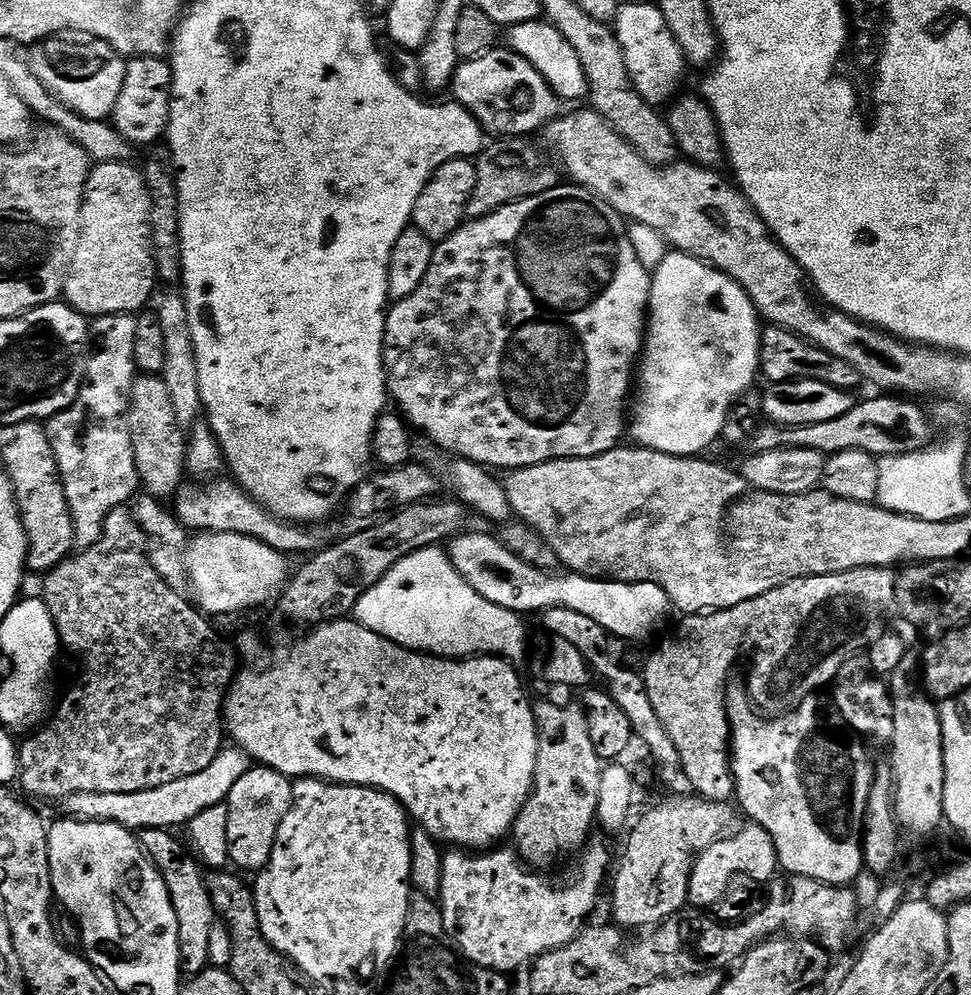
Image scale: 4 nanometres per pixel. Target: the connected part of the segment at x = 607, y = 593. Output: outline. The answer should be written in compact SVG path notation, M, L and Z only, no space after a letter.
M465 530L447 545L446 551L452 557L454 570L458 570L458 574L462 574L462 578L466 578L466 582L470 582L470 586L474 586L474 590L478 590L478 594L482 594L482 598L517 614L525 614L524 612L541 614L550 608L578 611L598 622L598 625L604 627L613 637L624 641L644 640L647 636L654 635L656 627L666 623L668 615L673 615L674 612L666 590L662 590L658 586L615 584L613 580L592 580L588 576L575 574L563 574L564 576L549 574L547 571L528 565L522 558L516 557L495 535L494 537L487 536L484 532Z

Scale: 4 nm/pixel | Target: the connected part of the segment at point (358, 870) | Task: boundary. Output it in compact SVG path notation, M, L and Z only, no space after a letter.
M300 778L292 785L292 805L290 810L286 814L286 818L282 818L282 826L278 826L278 838L274 842L274 850L270 854L270 862L267 868L261 868L258 875L255 877L256 884L254 883L254 893L256 901L256 912L258 926L261 934L264 936L264 941L274 951L280 953L282 957L293 960L297 964L299 971L312 972L312 976L344 976L348 972L352 972L352 968L356 968L356 964L360 964L360 960L368 960L368 956L372 956L372 952L381 952L386 950L386 946L396 946L404 933L404 927L406 926L406 918L408 917L408 904L412 900L413 887L412 887L412 875L410 874L410 842L412 841L413 829L410 825L410 817L407 812L404 811L403 806L400 805L400 801L396 800L390 794L385 792L379 792L377 788L360 788L356 784L334 784L326 780L317 780L315 778Z

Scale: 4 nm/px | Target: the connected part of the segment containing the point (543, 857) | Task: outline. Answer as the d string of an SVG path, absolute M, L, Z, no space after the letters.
M541 699L535 705L536 733L538 734L538 761L535 766L535 782L524 808L516 819L514 837L515 851L527 867L533 870L548 870L563 852L579 853L593 835L592 826L597 823L603 761L597 756L590 739L589 723L586 722L583 707L573 702L568 707L552 705L548 699Z

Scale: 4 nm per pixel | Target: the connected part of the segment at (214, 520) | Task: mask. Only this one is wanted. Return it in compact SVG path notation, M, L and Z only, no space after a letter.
M216 478L211 482L185 482L180 485L174 497L174 511L189 533L233 532L234 534L246 534L250 538L270 546L270 550L278 550L289 558L295 558L299 552L311 554L328 547L330 537L324 532L319 532L321 530L319 527L301 526L291 520L275 516L268 509L262 508L257 500L247 496L235 480L222 479Z

